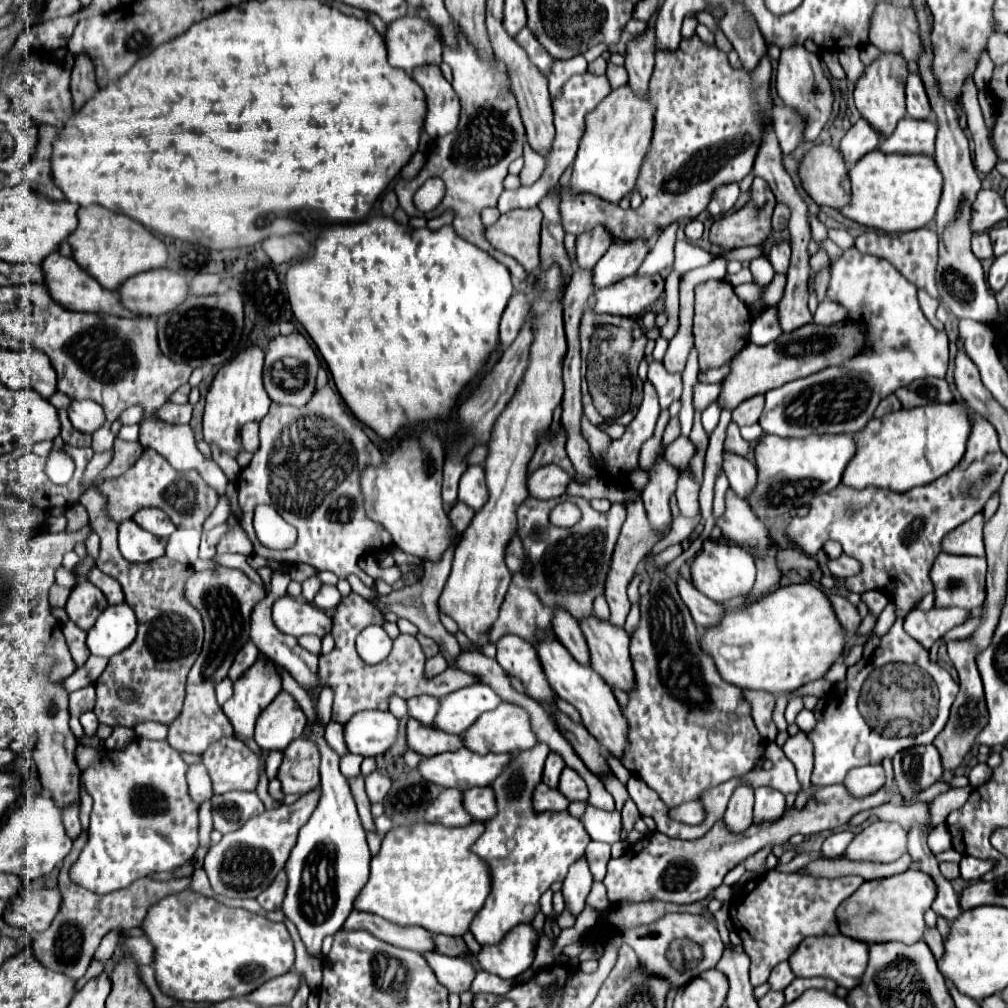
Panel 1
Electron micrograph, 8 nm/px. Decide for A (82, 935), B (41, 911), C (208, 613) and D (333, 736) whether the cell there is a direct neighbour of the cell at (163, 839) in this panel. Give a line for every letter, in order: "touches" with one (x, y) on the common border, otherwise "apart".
A: touches (92, 890)
B: apart
C: touches (174, 746)
D: apart

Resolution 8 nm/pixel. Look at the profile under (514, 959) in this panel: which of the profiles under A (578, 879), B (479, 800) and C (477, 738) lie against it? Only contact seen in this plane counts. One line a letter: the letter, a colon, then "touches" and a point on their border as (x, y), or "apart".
A: apart
B: apart
C: apart

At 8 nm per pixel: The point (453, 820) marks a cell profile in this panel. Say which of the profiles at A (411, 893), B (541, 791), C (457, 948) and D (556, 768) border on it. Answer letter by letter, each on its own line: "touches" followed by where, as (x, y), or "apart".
A: touches (447, 826)
B: apart
C: apart
D: apart

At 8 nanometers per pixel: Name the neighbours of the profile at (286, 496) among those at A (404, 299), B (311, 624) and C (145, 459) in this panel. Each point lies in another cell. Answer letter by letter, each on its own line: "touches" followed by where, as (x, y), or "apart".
A: touches (346, 406)
B: apart
C: apart

